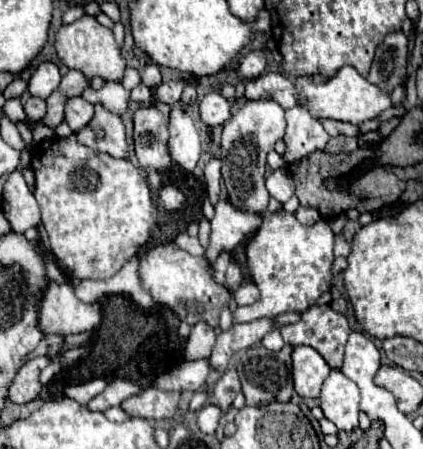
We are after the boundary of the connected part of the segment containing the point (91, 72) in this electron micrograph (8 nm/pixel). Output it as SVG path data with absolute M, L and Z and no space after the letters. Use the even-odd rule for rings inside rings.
M83 16L69 26L61 26L61 30L57 32L55 50L67 68L79 70L87 80L91 80L93 76L99 76L105 82L121 82L123 80L127 60L121 54L115 38L113 38L113 32L109 28L101 26L93 16Z

